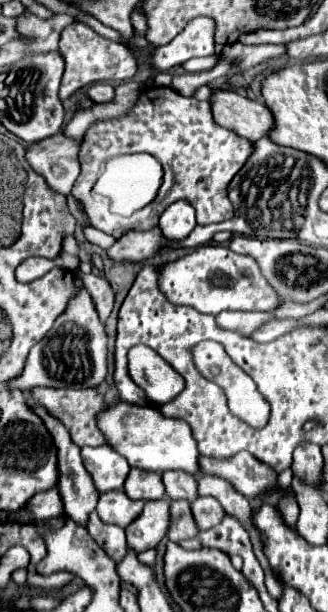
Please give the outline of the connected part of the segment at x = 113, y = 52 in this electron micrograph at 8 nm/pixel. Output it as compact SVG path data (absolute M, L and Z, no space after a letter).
M72 22L70 26L66 26L62 30L62 34L60 34L60 54L66 62L66 72L64 72L64 78L62 78L60 92L58 92L60 100L70 98L76 90L80 90L88 84L94 84L94 82L108 82L108 80L126 82L138 70L134 56L120 42L106 40L106 38L98 36L92 28L84 26L80 22Z

